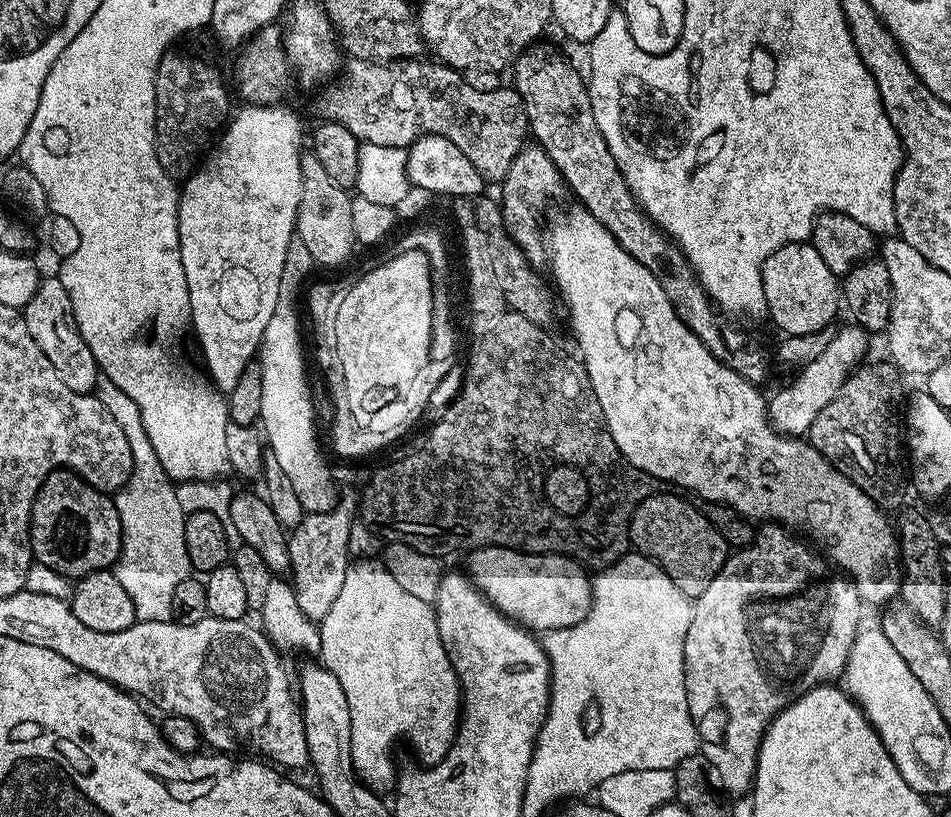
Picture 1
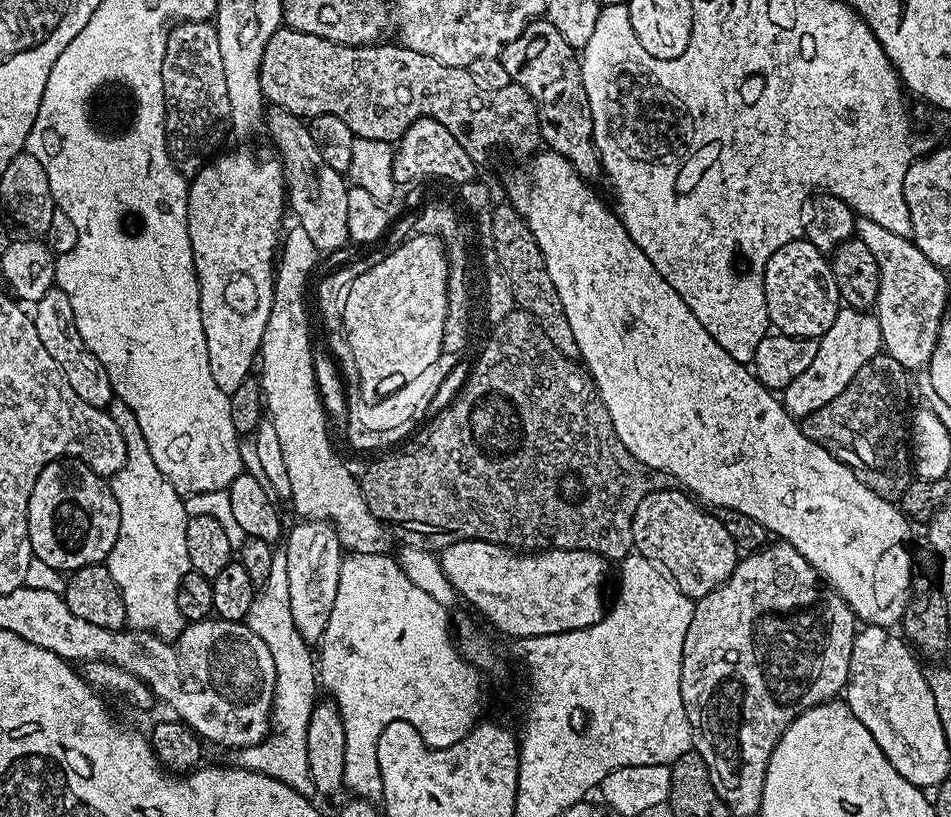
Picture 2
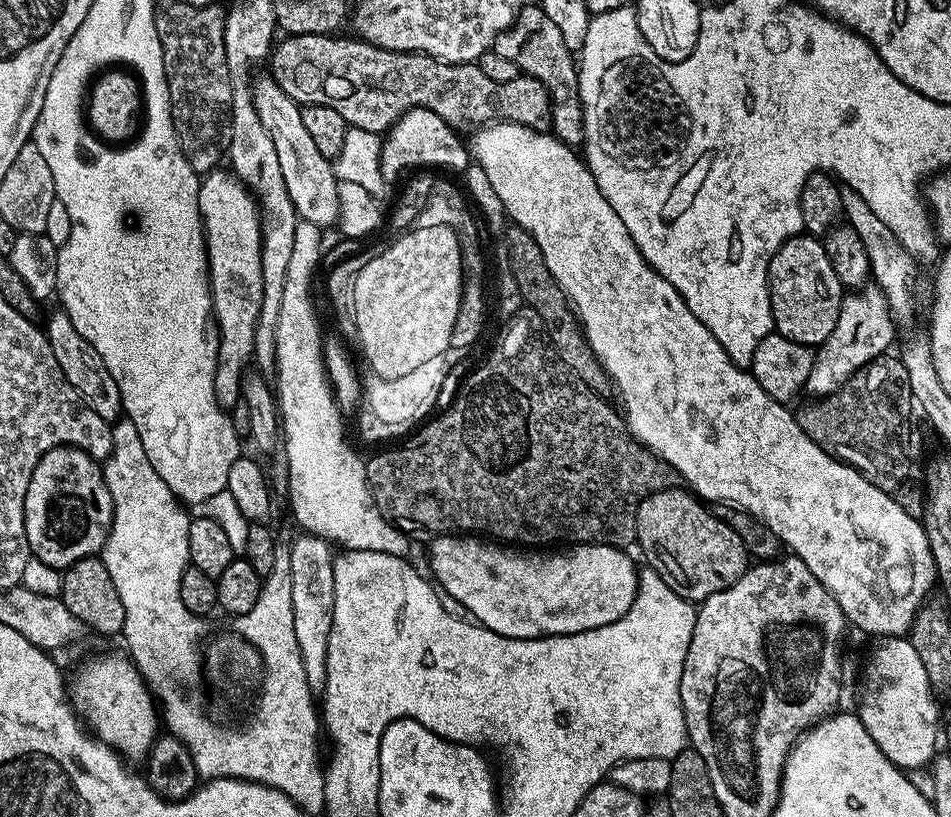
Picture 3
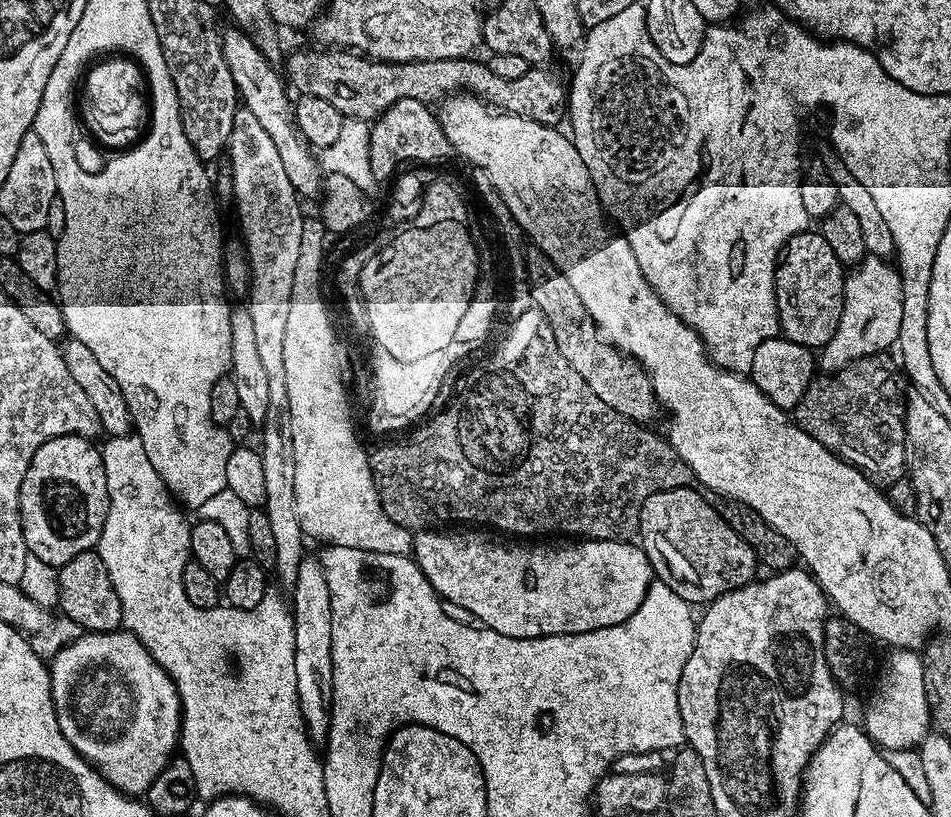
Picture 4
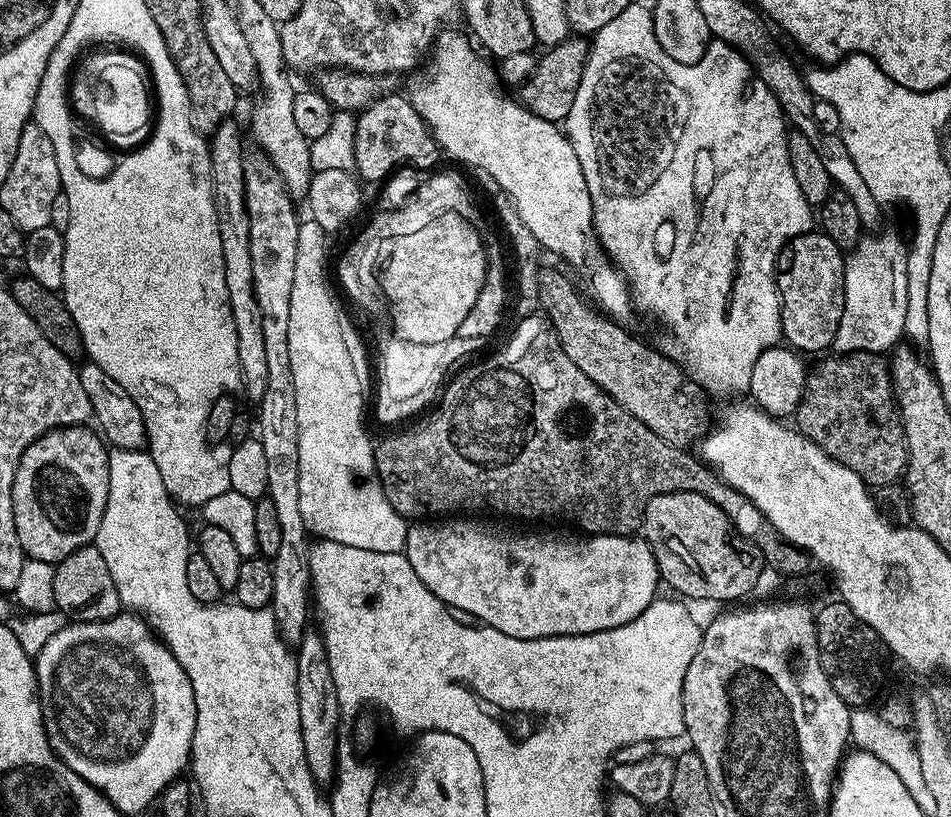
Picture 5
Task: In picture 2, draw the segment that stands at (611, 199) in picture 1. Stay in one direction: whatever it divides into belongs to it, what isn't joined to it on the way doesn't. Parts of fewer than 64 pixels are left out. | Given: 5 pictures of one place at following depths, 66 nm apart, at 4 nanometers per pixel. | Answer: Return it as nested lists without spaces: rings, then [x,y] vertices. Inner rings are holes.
[[[537,18],[529,22],[526,30],[522,34],[518,34],[518,38],[514,38],[514,42],[510,42],[500,49],[499,58],[502,66],[506,66],[506,74],[510,74],[512,83],[522,86],[522,90],[526,90],[526,94],[530,94],[541,123],[541,141],[551,151],[566,158],[570,162],[570,166],[574,166],[574,170],[579,176],[589,182],[595,181],[595,176],[599,177],[602,169],[600,156],[596,152],[596,143],[594,142],[594,122],[590,114],[590,98],[586,98],[586,86],[582,82],[580,56],[577,49],[572,48],[570,42],[566,42],[566,38],[562,38],[562,34],[558,34],[558,29],[549,20]]]

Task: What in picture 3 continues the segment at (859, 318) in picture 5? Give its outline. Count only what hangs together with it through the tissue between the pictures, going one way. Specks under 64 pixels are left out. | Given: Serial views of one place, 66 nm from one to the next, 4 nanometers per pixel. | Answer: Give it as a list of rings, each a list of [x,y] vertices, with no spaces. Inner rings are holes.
[[[867,284],[859,290],[847,293],[840,304],[834,330],[826,338],[826,342],[819,345],[814,352],[805,393],[814,398],[828,396],[840,388],[862,365],[868,364],[876,356],[885,355],[894,340],[894,323],[896,322],[889,310],[888,300],[875,284]]]

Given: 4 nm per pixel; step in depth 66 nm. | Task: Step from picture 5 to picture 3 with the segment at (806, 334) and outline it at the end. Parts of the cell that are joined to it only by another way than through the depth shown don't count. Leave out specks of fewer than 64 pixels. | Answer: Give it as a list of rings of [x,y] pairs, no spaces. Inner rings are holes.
[[[811,234],[792,236],[776,253],[768,267],[768,296],[772,300],[772,322],[777,333],[794,342],[819,346],[826,342],[838,322],[846,289],[838,282],[823,243]]]

